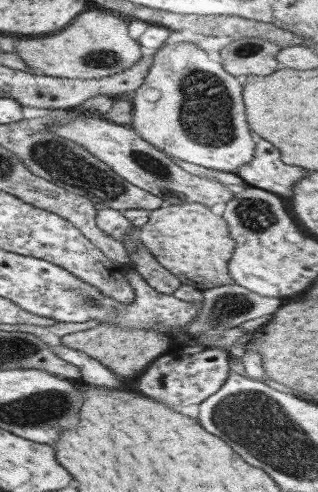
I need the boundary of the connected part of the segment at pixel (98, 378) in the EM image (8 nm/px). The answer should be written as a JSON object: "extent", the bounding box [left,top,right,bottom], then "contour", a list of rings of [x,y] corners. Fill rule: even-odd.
{"extent":[49,344,124,389],"contour":[[[62,344],[49,346],[51,351],[63,361],[80,368],[82,381],[90,383],[90,385],[102,385],[108,389],[122,389],[124,379],[122,376],[116,375],[111,369],[100,364],[100,362],[86,356],[84,352],[64,347]]]}

